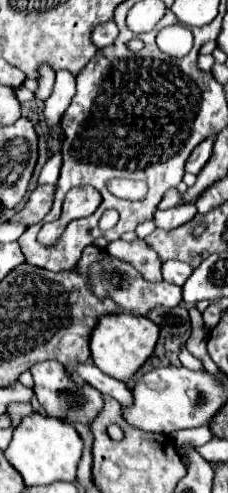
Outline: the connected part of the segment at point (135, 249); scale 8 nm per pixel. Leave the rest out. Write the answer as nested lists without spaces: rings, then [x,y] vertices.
[[[116,240],[108,244],[108,252],[112,256],[116,256],[118,260],[124,260],[132,266],[136,266],[144,280],[148,282],[160,282],[163,280],[162,272],[160,272],[160,260],[158,254],[144,242],[144,240],[136,240],[136,242],[124,242],[124,240]]]

